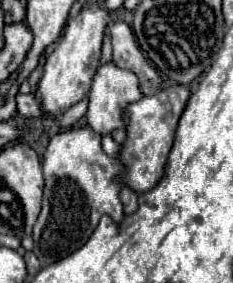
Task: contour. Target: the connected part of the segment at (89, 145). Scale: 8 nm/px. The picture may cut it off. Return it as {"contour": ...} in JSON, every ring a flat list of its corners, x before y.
{"contour":[[82,127,54,135,42,159,42,171,46,179,42,211,32,231,34,255,42,265,56,263,66,255,78,251,86,243,86,239,90,239,102,215,112,217,116,225,122,223,124,213,118,199,122,185,114,181,114,175,122,171,122,165,118,163,118,159,108,157,102,151,98,133]]}

